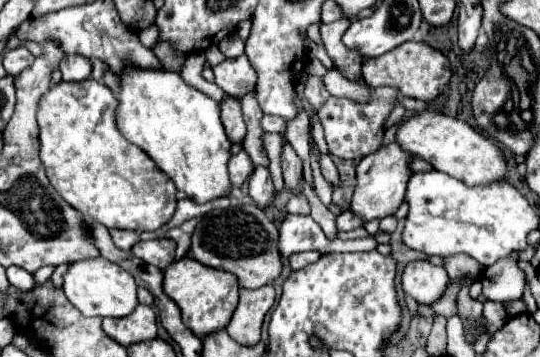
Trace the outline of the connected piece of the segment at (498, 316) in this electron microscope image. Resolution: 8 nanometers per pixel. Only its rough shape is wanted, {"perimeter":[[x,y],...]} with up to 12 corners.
{"perimeter":[[486,301],[486,329],[494,335],[504,323],[506,313],[502,303]]}

